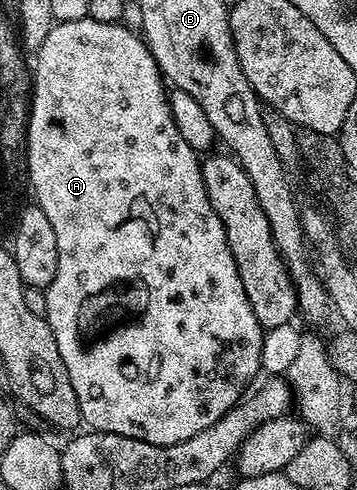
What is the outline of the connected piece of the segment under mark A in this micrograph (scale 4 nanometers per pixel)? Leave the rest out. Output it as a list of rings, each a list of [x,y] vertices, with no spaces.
[[[86,18],[54,23],[51,34],[43,38],[43,46],[35,53],[35,63],[31,68],[33,87],[29,109],[27,180],[30,185],[33,183],[36,207],[47,214],[51,227],[55,229],[55,243],[59,245],[59,270],[55,270],[55,278],[45,289],[47,310],[44,318],[51,326],[51,334],[55,334],[55,346],[59,346],[63,366],[67,366],[67,378],[71,378],[71,386],[75,386],[82,421],[95,432],[123,434],[127,438],[171,446],[187,442],[187,438],[199,434],[199,430],[207,430],[207,426],[219,422],[219,418],[223,418],[223,414],[246,395],[257,372],[262,371],[263,329],[259,318],[255,318],[255,310],[251,310],[251,302],[247,302],[243,278],[239,278],[235,258],[231,258],[231,246],[227,246],[223,222],[219,222],[219,214],[215,214],[215,206],[211,206],[211,198],[207,196],[199,153],[187,146],[183,134],[179,134],[179,126],[175,126],[175,118],[171,116],[167,84],[161,69],[144,39],[125,27],[124,23],[108,24]]]

